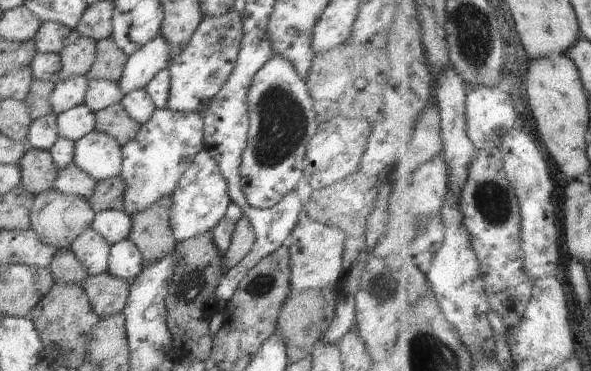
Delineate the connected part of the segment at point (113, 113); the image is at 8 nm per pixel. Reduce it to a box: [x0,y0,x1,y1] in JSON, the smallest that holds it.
[94,103,141,145]

